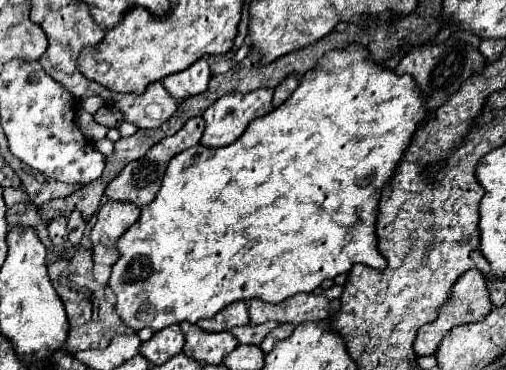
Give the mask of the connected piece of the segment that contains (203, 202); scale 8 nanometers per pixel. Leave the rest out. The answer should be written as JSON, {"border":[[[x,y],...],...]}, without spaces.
{"border":[[[358,46],[332,50],[318,64],[320,66],[304,74],[298,88],[282,106],[274,108],[264,118],[252,120],[248,128],[244,130],[244,134],[230,146],[208,148],[208,146],[196,144],[176,154],[170,160],[166,174],[162,178],[162,188],[158,190],[156,198],[142,208],[138,222],[132,224],[132,228],[126,230],[124,236],[116,242],[116,250],[120,258],[112,266],[112,276],[110,276],[108,286],[116,294],[116,312],[128,328],[136,332],[142,328],[152,328],[154,332],[158,332],[170,324],[180,324],[180,322],[196,324],[202,318],[216,316],[222,308],[238,300],[248,302],[252,298],[260,298],[264,302],[278,304],[294,294],[312,292],[324,280],[332,280],[338,274],[348,272],[354,266],[354,262],[366,264],[372,268],[386,266],[386,260],[378,252],[378,242],[374,234],[374,226],[378,218],[378,202],[380,202],[384,186],[388,186],[390,178],[394,176],[394,170],[402,152],[408,148],[416,126],[426,118],[424,96],[420,98],[420,90],[416,82],[412,80],[412,76],[396,76],[392,70],[384,70],[382,66],[370,62],[366,52]]]}

